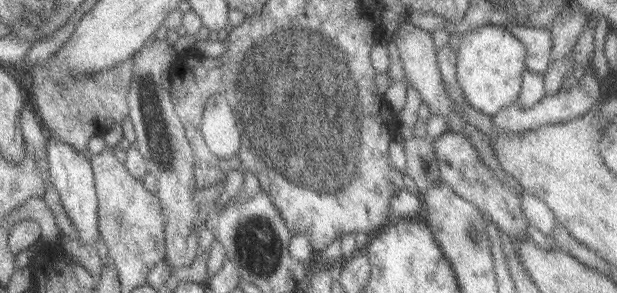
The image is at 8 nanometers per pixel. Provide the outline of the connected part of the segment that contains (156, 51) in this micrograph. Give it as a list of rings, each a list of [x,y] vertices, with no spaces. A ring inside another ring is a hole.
[[[154,39],[152,43],[147,42],[139,50],[136,50],[132,56],[132,79],[129,85],[127,101],[127,116],[133,125],[135,141],[132,143],[140,152],[140,155],[147,161],[147,172],[154,179],[156,190],[153,194],[158,199],[162,216],[164,216],[164,259],[170,269],[180,270],[191,266],[193,260],[197,257],[196,239],[197,230],[192,231],[196,224],[197,215],[203,215],[202,210],[194,201],[192,201],[192,191],[195,191],[196,184],[193,178],[193,157],[185,133],[174,113],[173,103],[171,102],[169,92],[162,89],[160,85],[160,74],[167,70],[174,59],[174,51],[166,40]]]

